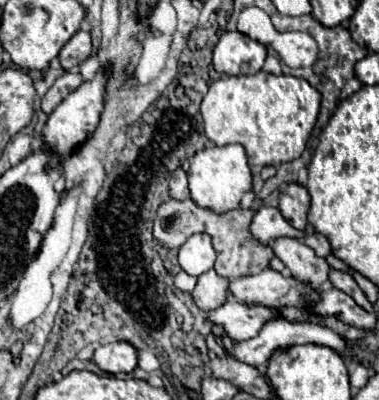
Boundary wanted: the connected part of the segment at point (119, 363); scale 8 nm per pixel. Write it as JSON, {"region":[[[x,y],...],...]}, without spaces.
{"region":[[[121,340],[95,348],[93,362],[109,374],[129,374],[137,366],[137,350],[133,344]]]}

